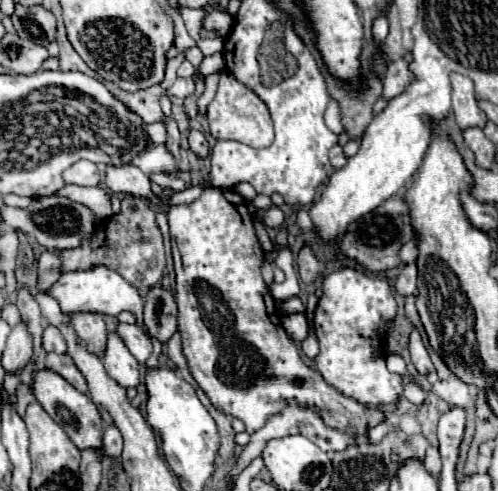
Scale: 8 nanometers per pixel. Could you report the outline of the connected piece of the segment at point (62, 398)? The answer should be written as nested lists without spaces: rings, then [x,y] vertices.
[[[42,368],[34,374],[32,380],[32,392],[36,396],[36,400],[40,402],[40,406],[50,414],[50,418],[54,422],[58,422],[64,432],[70,436],[70,440],[78,446],[78,448],[102,448],[102,438],[100,438],[100,414],[96,404],[82,392],[78,392],[72,384],[68,384],[60,374]]]

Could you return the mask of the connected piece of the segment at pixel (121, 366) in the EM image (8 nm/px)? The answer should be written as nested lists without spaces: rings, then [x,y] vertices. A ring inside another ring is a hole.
[[[108,332],[106,342],[106,354],[104,354],[104,368],[106,372],[124,388],[136,388],[140,382],[140,370],[136,358],[128,352],[122,338],[118,338],[118,332]]]

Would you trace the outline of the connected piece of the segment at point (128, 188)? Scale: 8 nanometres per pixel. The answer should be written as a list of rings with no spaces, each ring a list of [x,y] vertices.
[[[106,166],[106,188],[118,194],[130,194],[146,198],[154,206],[164,206],[152,192],[150,178],[136,166]]]

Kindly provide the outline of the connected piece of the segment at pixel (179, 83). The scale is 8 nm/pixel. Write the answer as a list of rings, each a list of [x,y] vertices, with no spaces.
[[[176,78],[176,82],[166,90],[168,96],[186,98],[194,92],[194,78]]]

